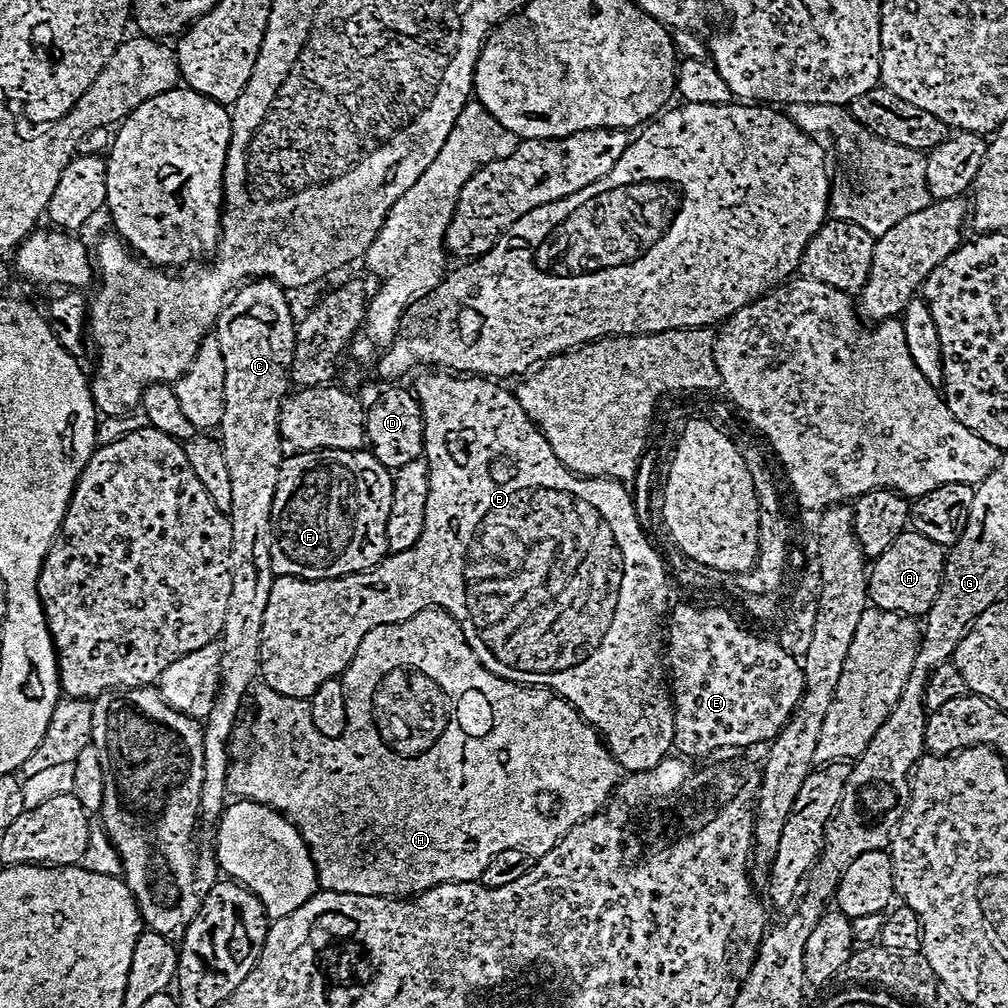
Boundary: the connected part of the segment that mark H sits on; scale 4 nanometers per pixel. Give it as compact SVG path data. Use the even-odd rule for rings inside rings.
M427 608L408 620L383 624L370 630L366 638L362 638L342 679L348 721L346 730L338 737L338 752L344 752L344 764L320 764L320 780L312 780L306 790L298 790L276 802L276 811L284 813L296 825L312 849L319 887L329 892L396 898L451 880L479 881L482 870L486 870L486 862L490 862L490 858L502 850L521 848L533 858L545 856L574 825L579 824L584 817L601 811L622 779L622 769L609 754L608 747L600 739L600 733L577 714L570 702L548 688L519 684L486 670L486 666L478 662L474 650L470 650L458 622L454 622L451 614L440 608ZM540 796L553 796L556 799L556 809L552 813L540 809Z

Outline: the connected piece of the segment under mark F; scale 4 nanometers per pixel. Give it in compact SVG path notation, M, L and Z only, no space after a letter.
M319 448L313 452L296 450L285 455L278 474L277 489L274 490L272 521L270 524L270 566L273 577L297 576L303 580L333 580L339 576L349 576L355 572L367 572L376 567L385 556L389 555L386 542L386 518L390 518L390 502L392 501L393 473L378 458L374 458L368 450L334 450Z

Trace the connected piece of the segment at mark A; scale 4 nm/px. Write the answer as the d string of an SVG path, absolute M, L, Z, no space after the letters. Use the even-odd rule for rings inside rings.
M913 530L900 532L890 546L871 561L867 573L867 599L884 612L923 617L930 610L940 589L945 557L945 549L930 538Z

